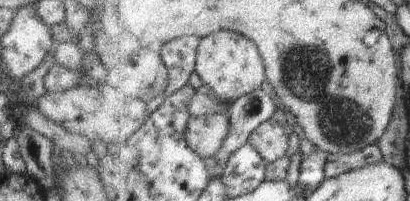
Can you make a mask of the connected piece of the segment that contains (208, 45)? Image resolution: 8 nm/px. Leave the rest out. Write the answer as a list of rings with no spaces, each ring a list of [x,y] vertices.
[[[218,31],[201,39],[196,71],[203,80],[205,90],[211,90],[219,100],[228,104],[260,89],[269,80],[261,48],[236,31]]]

